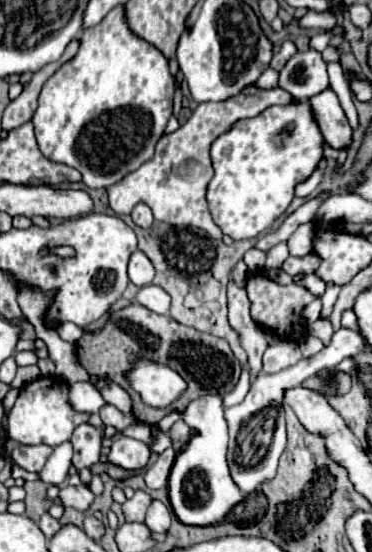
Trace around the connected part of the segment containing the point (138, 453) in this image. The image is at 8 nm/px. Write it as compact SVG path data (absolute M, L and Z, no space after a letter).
M120 436L110 446L108 462L126 470L142 470L148 464L150 456L152 456L152 450L144 442Z

